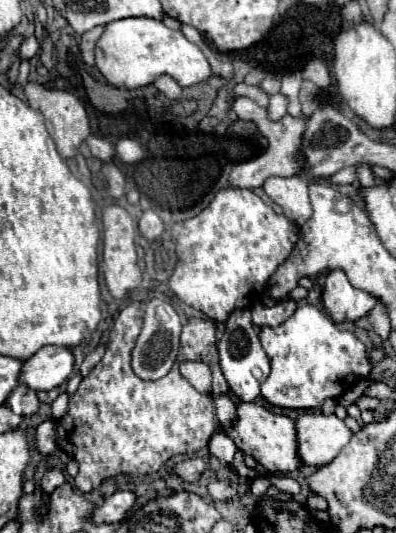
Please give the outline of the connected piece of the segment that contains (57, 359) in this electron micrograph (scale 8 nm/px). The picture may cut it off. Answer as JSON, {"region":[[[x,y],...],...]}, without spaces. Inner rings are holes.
{"region":[[[48,345],[24,361],[20,381],[34,391],[50,391],[66,381],[74,367],[74,349]]]}

